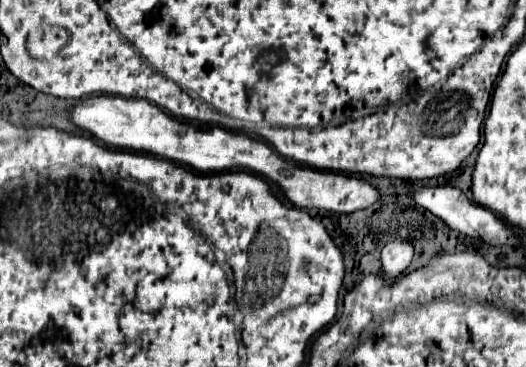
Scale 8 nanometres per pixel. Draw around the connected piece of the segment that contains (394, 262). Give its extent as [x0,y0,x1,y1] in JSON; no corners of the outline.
[382,241,414,277]

